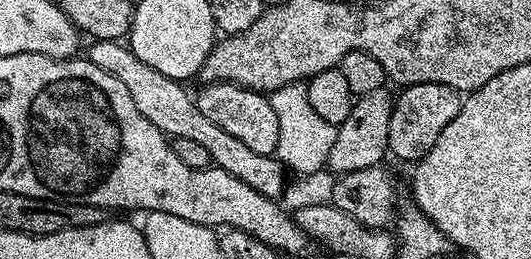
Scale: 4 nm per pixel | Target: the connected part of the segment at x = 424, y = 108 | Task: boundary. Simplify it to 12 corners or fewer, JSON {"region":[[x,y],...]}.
{"region":[[448,84],[399,89],[387,151],[417,164],[460,112]]}

